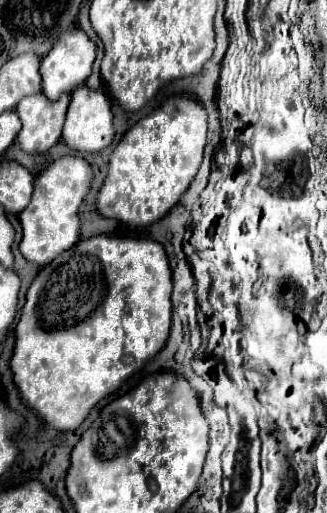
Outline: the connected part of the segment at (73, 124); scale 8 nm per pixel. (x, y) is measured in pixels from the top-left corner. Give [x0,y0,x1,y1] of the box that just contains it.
[62,85,114,153]

